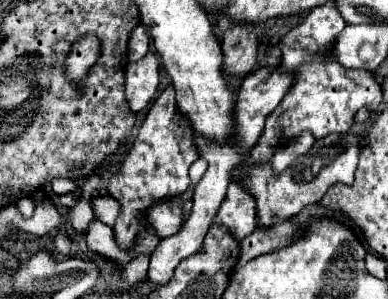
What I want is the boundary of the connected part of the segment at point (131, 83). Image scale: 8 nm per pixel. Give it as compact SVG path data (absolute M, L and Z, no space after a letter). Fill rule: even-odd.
M146 54L126 64L126 100L134 112L142 110L156 94L160 84L160 62L156 54Z

